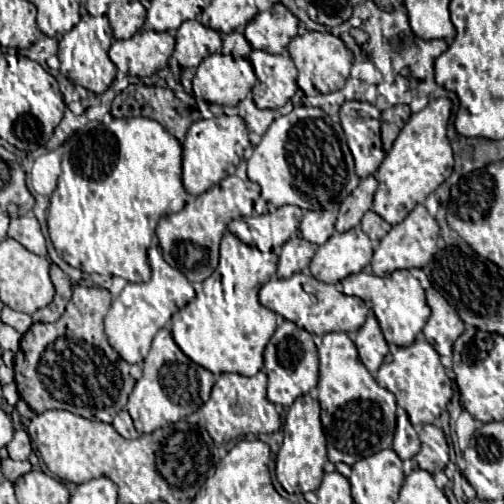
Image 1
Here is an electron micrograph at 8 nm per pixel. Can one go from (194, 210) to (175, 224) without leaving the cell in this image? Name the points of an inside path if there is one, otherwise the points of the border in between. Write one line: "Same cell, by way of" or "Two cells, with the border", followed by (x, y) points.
Same cell, by way of (185, 221)

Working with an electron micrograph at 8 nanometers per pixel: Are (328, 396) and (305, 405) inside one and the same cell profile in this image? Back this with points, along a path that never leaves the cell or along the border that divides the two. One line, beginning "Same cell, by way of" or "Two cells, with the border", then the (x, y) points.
Two cells, with the border (315, 395), (316, 400), (318, 400), (318, 402), (320, 403), (320, 420), (326, 437), (328, 460)

